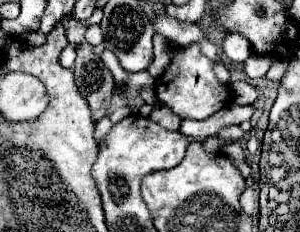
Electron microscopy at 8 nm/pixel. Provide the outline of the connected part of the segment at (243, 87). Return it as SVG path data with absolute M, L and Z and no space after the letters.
M231 82L229 84L233 102L237 104L253 104L257 98L257 90L249 82Z

